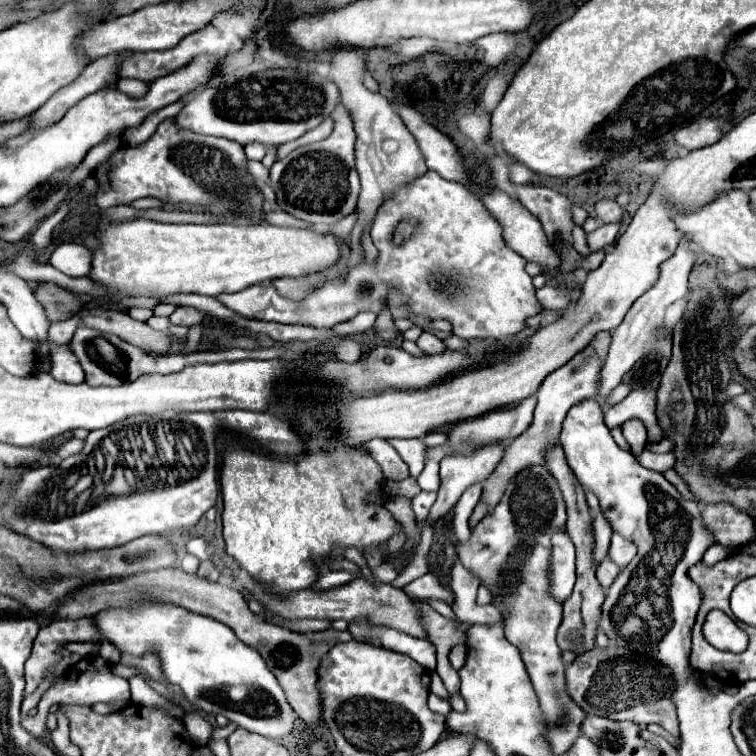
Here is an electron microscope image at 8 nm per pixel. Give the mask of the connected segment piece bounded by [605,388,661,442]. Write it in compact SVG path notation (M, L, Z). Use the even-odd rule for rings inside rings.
M637 388L633 390L625 400L621 400L619 404L611 406L605 412L605 426L609 430L621 426L627 420L641 420L647 430L649 430L649 438L655 438L655 442L661 440L661 428L657 426L657 416L655 416L655 408L657 408L657 390L653 388Z

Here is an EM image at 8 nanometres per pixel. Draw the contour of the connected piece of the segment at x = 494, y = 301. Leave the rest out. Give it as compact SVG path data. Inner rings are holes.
M433 170L393 190L383 200L371 228L371 238L379 250L375 262L363 260L349 266L343 278L325 280L307 292L303 300L281 296L271 282L255 284L229 296L217 296L217 300L251 320L331 328L351 320L361 310L381 312L387 306L389 292L397 290L407 298L411 314L429 320L449 320L453 334L463 340L505 340L521 332L529 316L543 310L535 298L531 276L525 272L527 260L505 244L503 226L473 192L441 178ZM403 218L413 220L413 236L405 240L405 246L395 246L391 244L391 232L397 220Z

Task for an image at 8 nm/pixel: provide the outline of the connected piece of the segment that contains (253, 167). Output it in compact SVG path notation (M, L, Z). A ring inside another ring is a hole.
M247 160L247 164L245 164L245 168L247 168L247 172L253 176L253 178L259 178L259 180L265 180L265 182L269 182L269 170L261 164L261 162L257 162L257 160Z

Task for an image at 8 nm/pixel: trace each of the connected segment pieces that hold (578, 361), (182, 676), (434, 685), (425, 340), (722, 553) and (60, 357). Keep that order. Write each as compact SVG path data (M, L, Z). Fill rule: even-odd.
M589 344L585 346L581 352L577 352L567 364L563 364L561 368L557 368L555 372L551 372L545 382L541 384L539 392L537 392L537 408L535 408L535 420L529 426L529 430L521 436L515 438L511 442L511 448L505 448L505 456L503 460L497 464L495 472L489 476L489 480L483 484L483 492L485 492L485 502L489 506L489 512L493 508L493 504L497 504L497 500L501 498L501 492L505 490L505 484L521 470L527 468L529 464L543 464L545 460L545 448L553 446L557 442L559 430L561 430L561 422L565 418L565 414L569 412L569 408L585 398L593 398L597 394L597 380L599 380L599 372L603 368L603 362L599 358L599 354L595 352L595 348Z
M145 602L135 608L109 608L99 612L95 622L103 638L113 642L121 652L133 656L141 656L149 650L157 652L165 678L177 684L195 708L207 714L223 714L239 728L273 740L287 738L295 728L295 712L283 688L277 684L277 678L261 654L237 640L229 626L161 602Z
M433 672L431 674L431 692L433 694L437 694L437 696L441 696L441 698L445 698L445 700L449 700L451 698L451 694L447 692L447 688L443 686L443 682L441 682L441 678L437 676L437 672Z
M427 330L419 336L417 346L419 346L423 352L427 352L427 354L441 354L441 352L445 352L445 350L447 350L445 342L443 342L443 340L439 340L433 332L427 332Z
M713 544L707 552L705 552L705 556L703 556L703 562L705 564L715 564L715 562L719 562L719 560L723 560L725 556L729 556L729 554L733 554L733 546L721 546L721 544Z
M51 346L51 370L49 374L67 384L81 384L83 382L83 368L65 346Z

